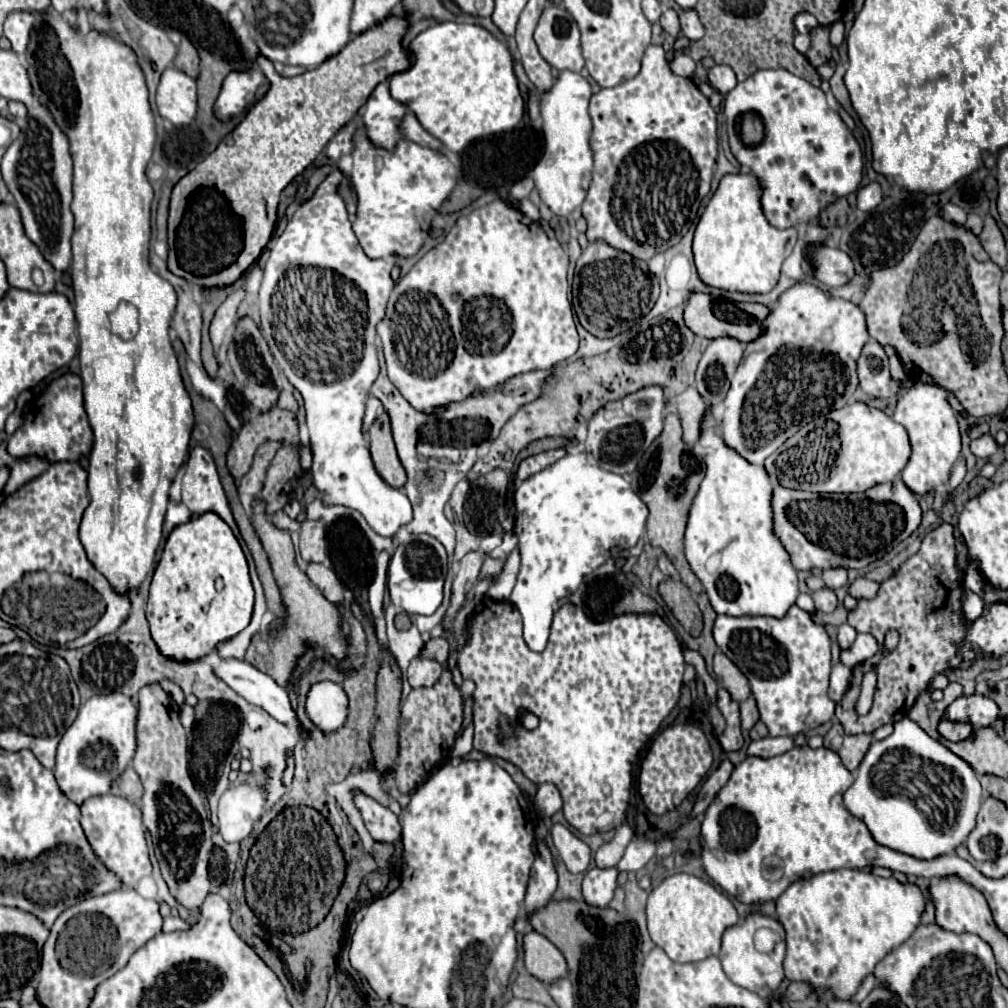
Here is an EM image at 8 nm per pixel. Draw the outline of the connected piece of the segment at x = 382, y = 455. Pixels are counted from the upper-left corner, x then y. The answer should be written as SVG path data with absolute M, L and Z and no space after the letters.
M382 411L376 417L376 421L370 425L368 441L370 441L370 453L374 459L374 467L382 475L382 479L392 487L404 487L406 471L396 455L388 413Z

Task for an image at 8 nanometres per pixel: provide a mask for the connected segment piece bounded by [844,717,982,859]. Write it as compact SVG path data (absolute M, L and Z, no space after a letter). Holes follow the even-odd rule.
M902 717L894 723L894 733L882 741L874 741L864 755L856 771L856 779L852 787L844 793L846 809L862 819L872 837L894 851L912 855L916 859L932 859L944 853L952 853L958 845L962 845L968 833L976 825L976 815L982 803L982 787L976 777L976 771L950 749L946 749L940 741L926 735L918 723ZM922 767L944 767L948 777L956 777L956 797L954 807L946 807L946 819L940 819L940 825L934 827L928 815L916 807L916 791L912 773L922 773Z

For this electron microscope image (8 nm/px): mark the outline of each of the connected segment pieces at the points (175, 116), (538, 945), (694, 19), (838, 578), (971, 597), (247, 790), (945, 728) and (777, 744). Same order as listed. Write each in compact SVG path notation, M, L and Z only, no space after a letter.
M168 67L156 91L158 113L174 125L188 125L196 115L196 81L176 67Z
M536 931L524 935L524 965L544 985L568 975L566 959L560 949Z
M694 9L680 11L680 23L682 23L682 35L686 35L692 43L704 37L704 27Z
M836 567L836 569L822 569L822 579L830 589L838 589L848 585L848 577L846 577L846 569Z
M966 589L966 597L964 597L964 615L966 619L974 621L976 617L980 617L983 614L984 602L983 600L972 591Z
M234 785L220 797L218 833L226 843L240 843L262 813L264 793L256 785Z
M946 717L940 719L938 723L938 733L950 741L962 741L972 733L972 725L964 723L964 721L948 721Z
M764 737L764 739L758 739L758 741L752 741L748 745L748 755L754 755L754 757L776 757L776 755L782 755L786 753L788 749L794 747L794 739L792 737Z

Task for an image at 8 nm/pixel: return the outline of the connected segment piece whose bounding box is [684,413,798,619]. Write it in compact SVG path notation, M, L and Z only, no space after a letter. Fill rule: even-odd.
M706 413L702 421L700 445L710 447L712 453L706 455L706 477L700 485L698 495L690 507L690 519L684 535L686 559L700 579L704 591L708 593L710 605L718 615L744 617L744 615L766 615L766 617L784 617L788 609L796 603L798 597L798 577L796 569L790 563L790 557L778 537L772 531L772 485L768 481L766 469L762 465L752 465L742 459L734 449L726 447L718 435L718 423L712 413ZM712 555L720 555L720 569L710 571L706 567Z

